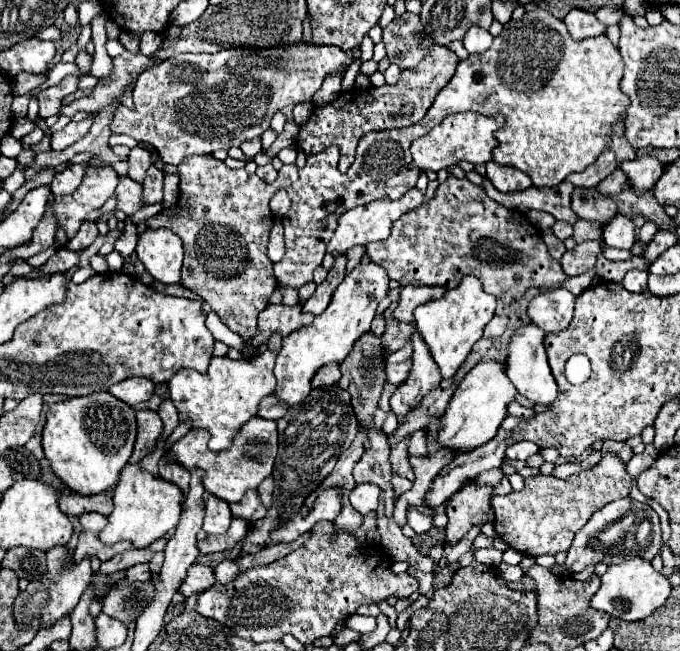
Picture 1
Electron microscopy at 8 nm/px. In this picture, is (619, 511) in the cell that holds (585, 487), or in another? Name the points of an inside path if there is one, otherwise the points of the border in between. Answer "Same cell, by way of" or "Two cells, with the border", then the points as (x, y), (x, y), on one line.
Two cells, with the border (572, 545), (577, 531), (580, 531), (585, 526), (585, 523), (591, 518), (591, 515), (595, 514), (595, 511), (606, 507), (617, 499), (628, 496)

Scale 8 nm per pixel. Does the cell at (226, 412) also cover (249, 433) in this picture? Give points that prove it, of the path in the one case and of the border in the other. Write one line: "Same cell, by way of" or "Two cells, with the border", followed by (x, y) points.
Two cells, with the border (225, 449), (231, 447), (233, 437), (238, 434), (239, 429), (251, 417), (256, 416)

